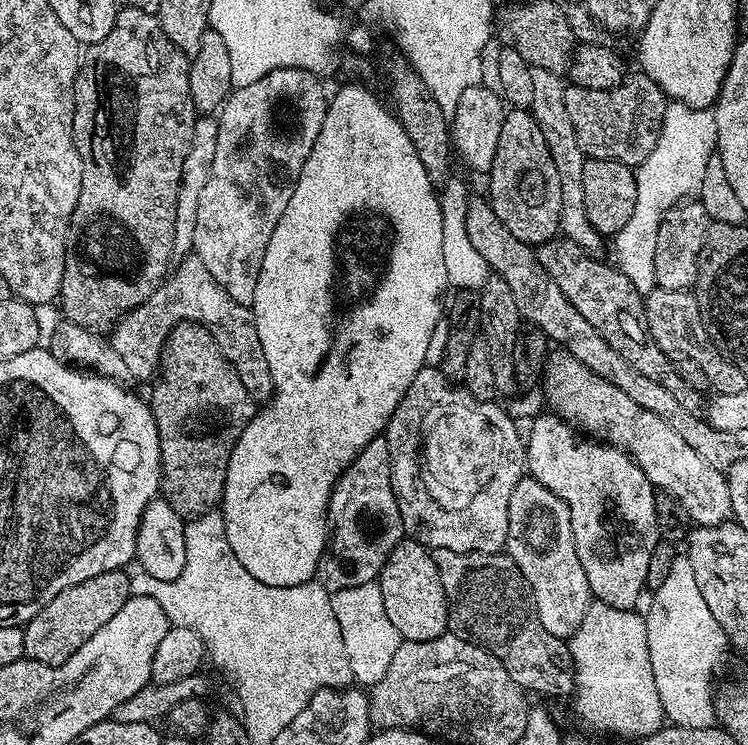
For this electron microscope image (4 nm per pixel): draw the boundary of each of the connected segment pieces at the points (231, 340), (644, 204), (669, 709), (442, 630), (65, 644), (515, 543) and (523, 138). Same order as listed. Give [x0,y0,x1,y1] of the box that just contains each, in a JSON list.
[[110,254,273,402],[612,100,717,296],[644,555,730,727],[378,538,448,642],[23,571,130,664],[506,474,594,638],[486,107,562,246]]

